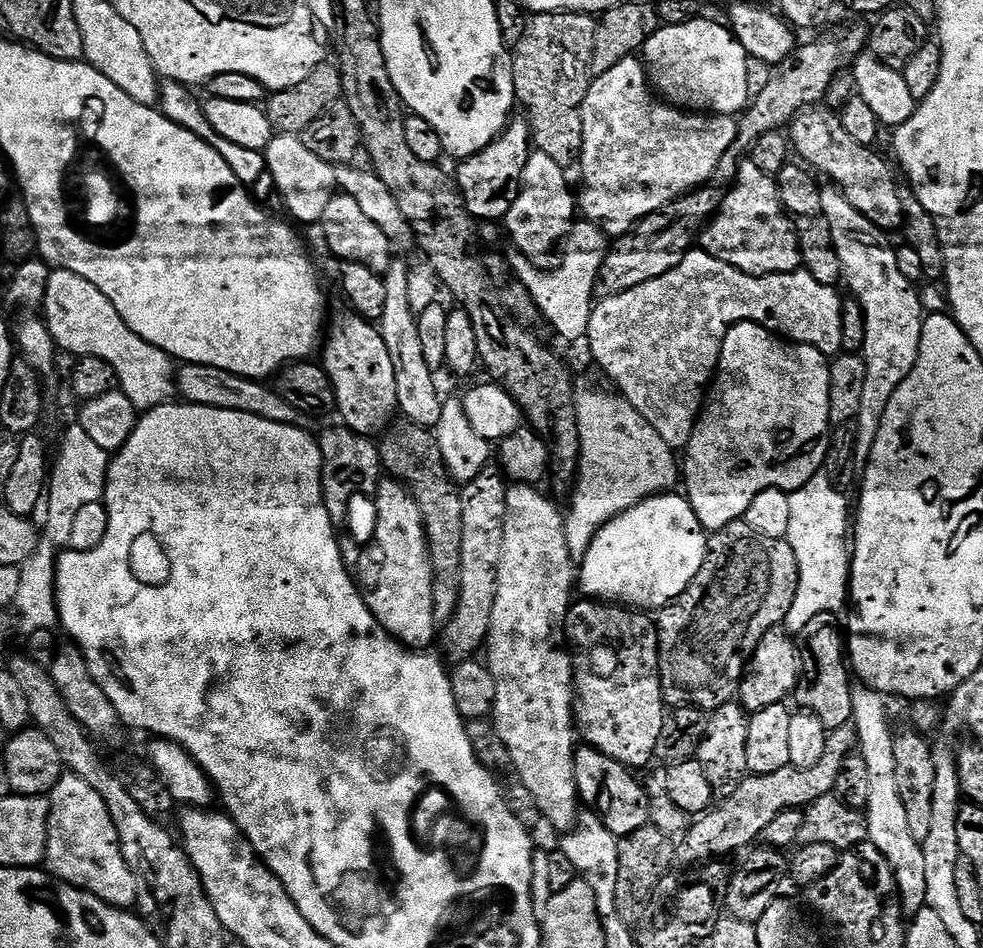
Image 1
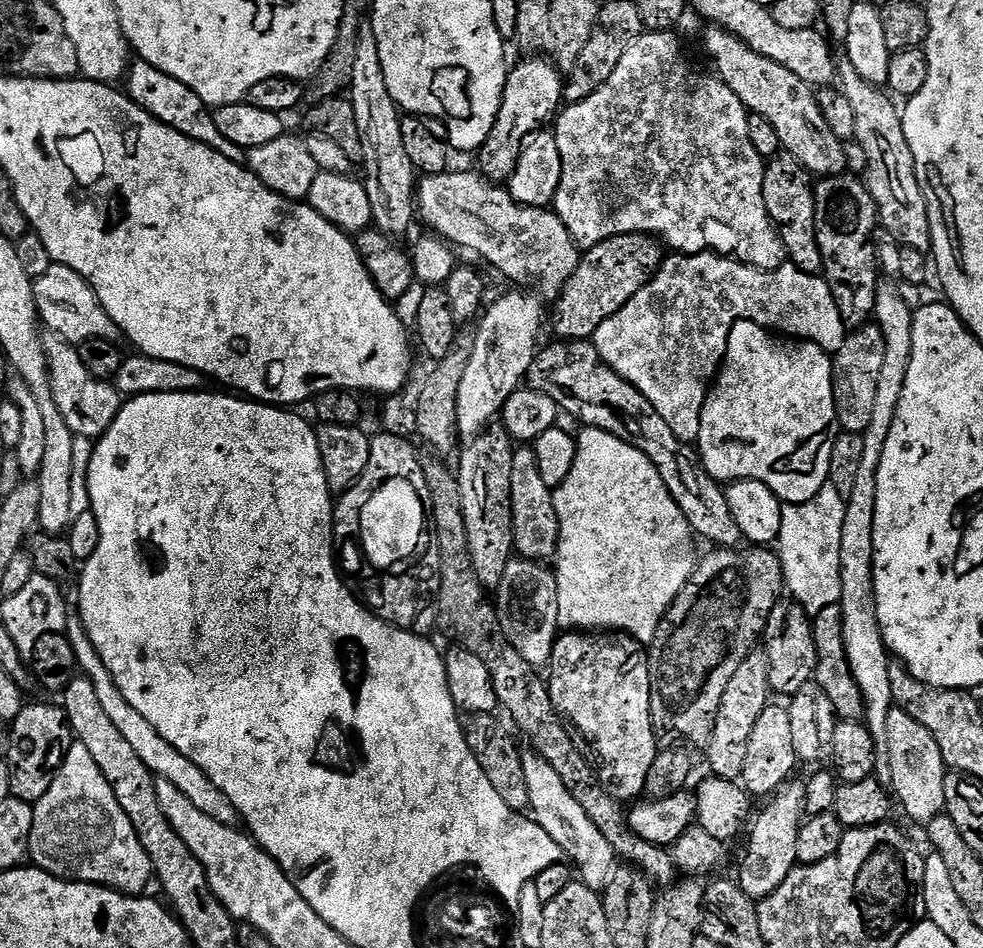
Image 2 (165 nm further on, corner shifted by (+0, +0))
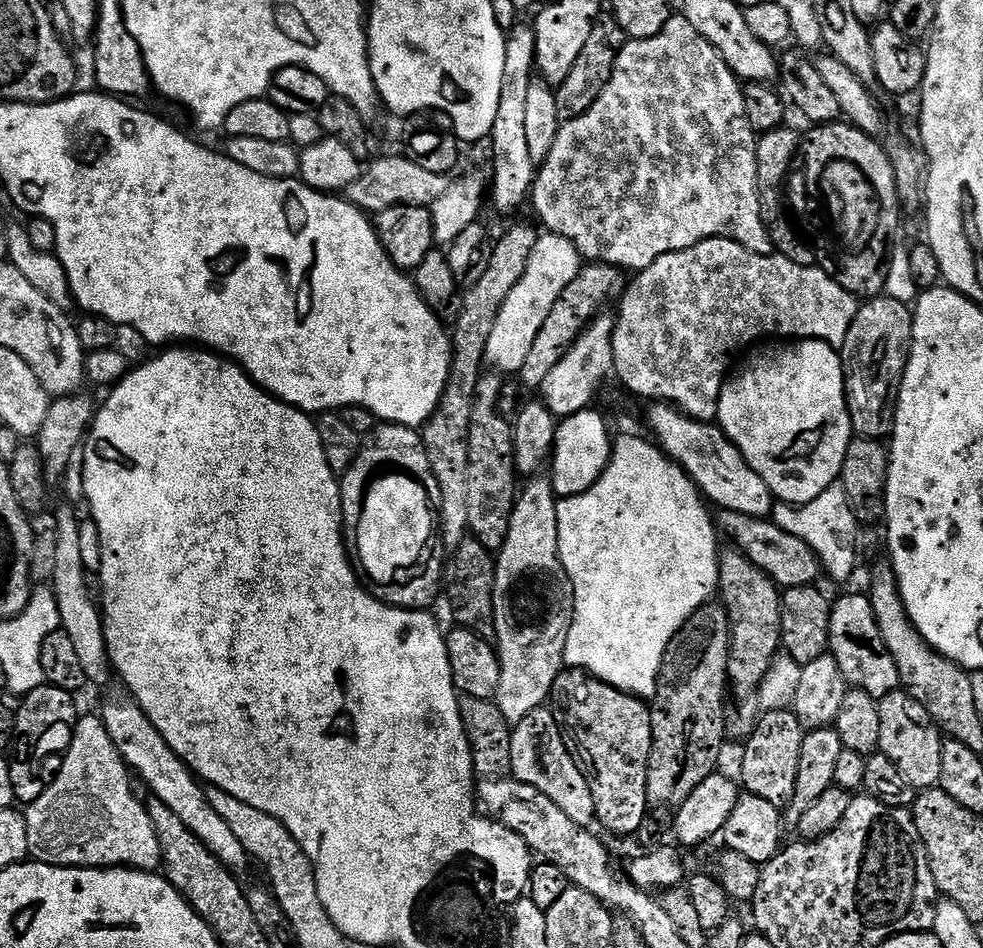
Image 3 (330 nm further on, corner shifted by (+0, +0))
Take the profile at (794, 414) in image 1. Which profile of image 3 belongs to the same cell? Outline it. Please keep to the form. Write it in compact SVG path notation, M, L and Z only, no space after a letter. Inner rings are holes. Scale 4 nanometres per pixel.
M793 339L791 342L768 342L760 347L764 346L765 348L760 348L757 352L750 353L745 358L744 365L737 372L735 369L725 379L720 391L720 401L716 403L716 420L718 421L718 426L728 435L728 441L743 454L744 461L767 482L768 488L772 491L773 497L777 501L797 506L808 504L814 498L818 498L818 494L822 494L822 490L826 490L831 484L839 481L840 471L846 458L846 450L854 438L852 419L848 413L848 397L844 395L844 364L840 360L839 351L826 340Z

